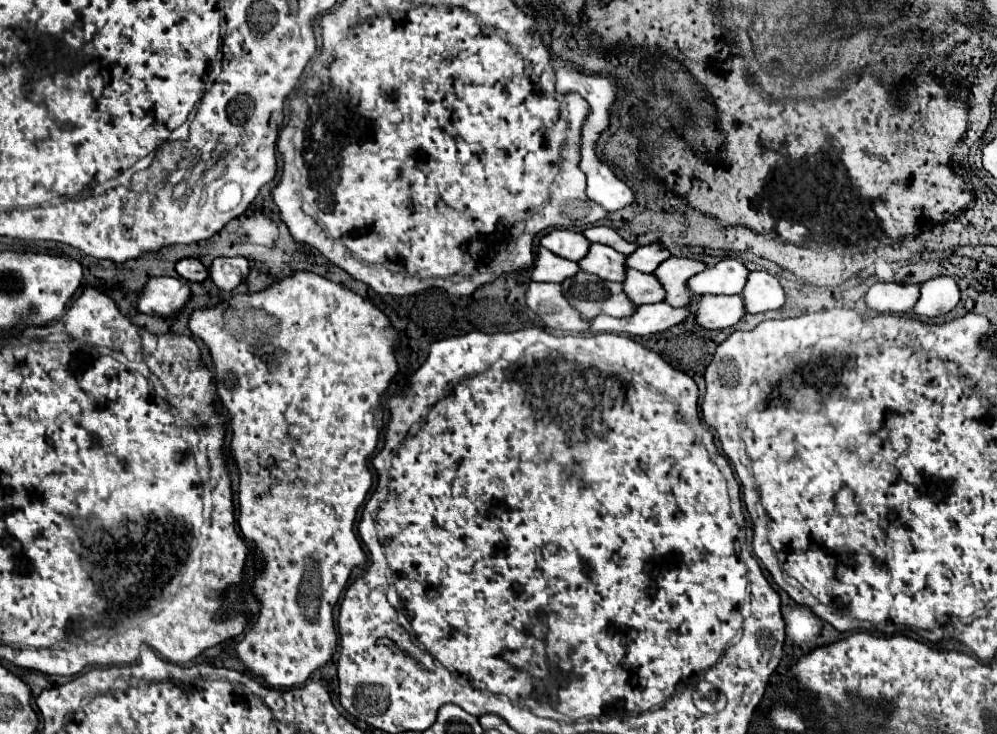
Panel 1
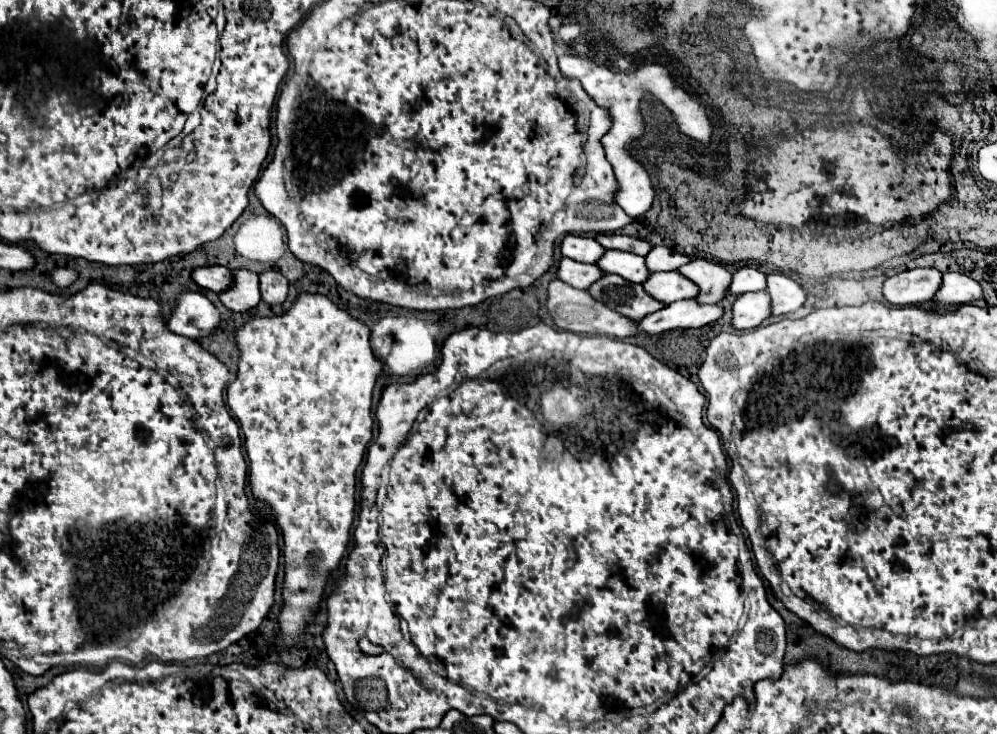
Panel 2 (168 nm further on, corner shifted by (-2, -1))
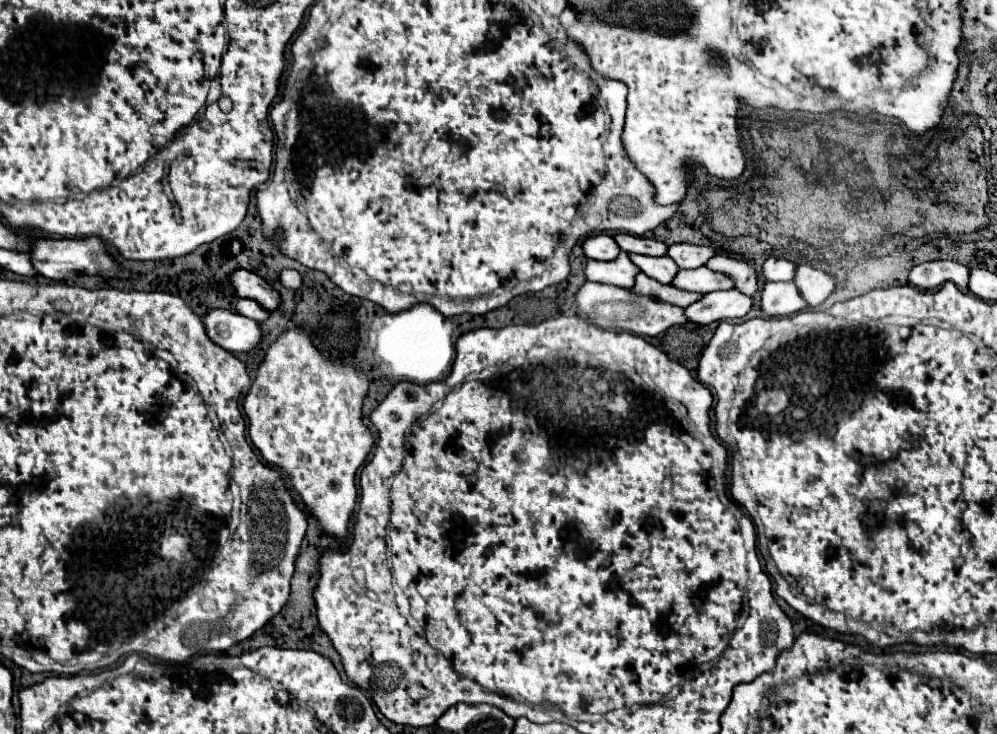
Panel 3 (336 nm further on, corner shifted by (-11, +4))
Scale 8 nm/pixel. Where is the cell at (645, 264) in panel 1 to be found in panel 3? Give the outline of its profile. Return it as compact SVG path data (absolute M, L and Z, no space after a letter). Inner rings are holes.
M678 243L670 245L666 255L680 267L680 269L696 269L702 267L704 261L708 261L714 255L714 249L704 245L690 245L690 243Z

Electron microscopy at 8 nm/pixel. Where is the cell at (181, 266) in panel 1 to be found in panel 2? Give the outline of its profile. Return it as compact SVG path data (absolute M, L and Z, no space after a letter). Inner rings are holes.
M205 266L205 268L197 268L193 272L193 280L205 290L213 290L213 292L221 294L223 290L231 288L233 270L229 270L225 266Z

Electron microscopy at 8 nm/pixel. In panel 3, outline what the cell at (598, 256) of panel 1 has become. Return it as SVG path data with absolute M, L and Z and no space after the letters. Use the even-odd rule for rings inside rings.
M628 253L630 261L648 277L660 281L660 283L670 283L672 277L678 271L678 265L670 257L648 257L648 255L638 255L638 253Z

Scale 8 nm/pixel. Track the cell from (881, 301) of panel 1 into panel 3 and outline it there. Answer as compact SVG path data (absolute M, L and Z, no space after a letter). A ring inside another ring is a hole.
M928 261L928 263L916 265L910 271L908 281L910 281L910 285L914 285L922 291L940 289L946 281L952 281L958 289L966 289L968 273L970 273L968 267L954 263L954 261Z

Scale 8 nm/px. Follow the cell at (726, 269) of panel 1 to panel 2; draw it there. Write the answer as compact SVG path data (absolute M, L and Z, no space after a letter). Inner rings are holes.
M743 266L733 274L733 282L729 286L731 294L745 294L745 292L759 292L767 288L767 276L753 268L753 266Z

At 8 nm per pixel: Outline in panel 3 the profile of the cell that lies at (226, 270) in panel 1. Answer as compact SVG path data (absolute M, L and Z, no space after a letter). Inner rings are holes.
M238 299L236 311L240 311L244 317L250 317L254 321L266 321L270 315L258 301L252 301L252 299Z

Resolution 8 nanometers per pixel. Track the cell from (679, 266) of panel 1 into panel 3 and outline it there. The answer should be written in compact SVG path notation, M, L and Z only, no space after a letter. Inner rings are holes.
M714 255L708 263L706 263L708 269L712 271L718 271L718 273L724 273L728 277L732 277L734 281L734 287L752 297L756 293L756 273L754 269L744 261L744 259L738 259L738 257L730 257L730 255Z

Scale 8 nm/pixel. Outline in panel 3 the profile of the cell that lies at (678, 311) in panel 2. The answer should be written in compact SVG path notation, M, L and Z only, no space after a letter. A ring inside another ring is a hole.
M728 289L728 291L712 291L702 295L702 299L688 305L684 313L688 321L706 325L712 321L744 317L750 311L750 307L752 307L750 297L744 297L736 289Z

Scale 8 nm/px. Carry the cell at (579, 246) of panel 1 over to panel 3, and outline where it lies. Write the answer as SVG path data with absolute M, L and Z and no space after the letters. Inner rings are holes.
M590 235L584 243L582 243L582 249L584 249L584 255L588 259L598 259L598 261L612 261L618 257L620 253L620 247L616 245L614 237L610 235Z

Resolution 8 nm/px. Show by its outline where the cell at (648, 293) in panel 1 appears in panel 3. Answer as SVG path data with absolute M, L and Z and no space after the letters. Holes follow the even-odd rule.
M698 267L698 269L680 269L676 277L672 279L674 287L684 289L684 291L694 291L694 293L708 293L708 291L718 291L718 289L732 289L732 279L724 277L722 273L712 273L708 267Z

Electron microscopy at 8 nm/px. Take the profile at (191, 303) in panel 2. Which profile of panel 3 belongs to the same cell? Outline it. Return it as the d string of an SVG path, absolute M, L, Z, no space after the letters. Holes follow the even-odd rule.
M212 309L202 317L206 335L226 351L250 351L262 339L256 321L228 309Z

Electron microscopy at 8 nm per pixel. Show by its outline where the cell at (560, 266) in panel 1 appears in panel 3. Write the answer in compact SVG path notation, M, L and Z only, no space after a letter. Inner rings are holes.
M622 251L614 261L588 259L584 273L586 273L588 281L608 283L608 285L630 289L638 269L636 269L636 265L632 265L632 261L628 261L628 253Z

